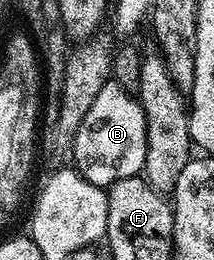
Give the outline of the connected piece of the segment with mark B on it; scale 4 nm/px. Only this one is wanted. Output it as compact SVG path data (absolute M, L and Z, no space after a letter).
M116 80L107 81L84 116L75 138L73 162L87 181L102 188L119 180L138 177L144 171L147 156L145 113L140 101Z

